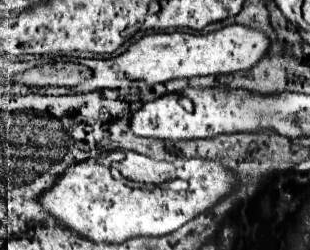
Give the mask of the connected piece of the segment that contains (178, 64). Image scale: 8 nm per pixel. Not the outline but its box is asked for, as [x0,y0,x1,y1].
[67,25,269,95]

